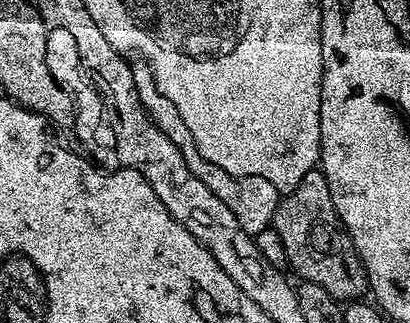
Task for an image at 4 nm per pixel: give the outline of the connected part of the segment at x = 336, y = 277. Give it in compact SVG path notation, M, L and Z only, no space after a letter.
M320 168L307 171L307 175L299 179L299 187L295 187L278 200L271 228L279 235L279 239L283 239L283 251L288 268L293 268L301 281L310 281L323 287L327 295L342 303L356 301L366 296L370 288L369 276L365 273L361 256L355 251L353 240L350 239L348 231L343 227L335 211L335 203L331 203L331 187Z

